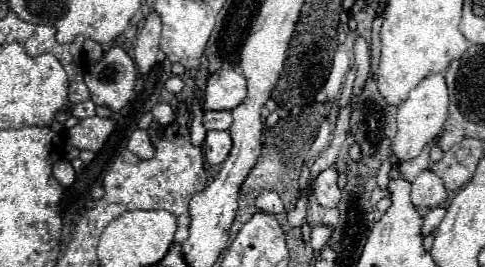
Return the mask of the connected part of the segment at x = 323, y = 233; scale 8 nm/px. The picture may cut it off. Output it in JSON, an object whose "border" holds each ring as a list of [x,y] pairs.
{"border":[[[313,227],[311,231],[311,247],[313,251],[321,251],[325,245],[327,245],[327,239],[331,235],[331,229],[329,227]]]}

